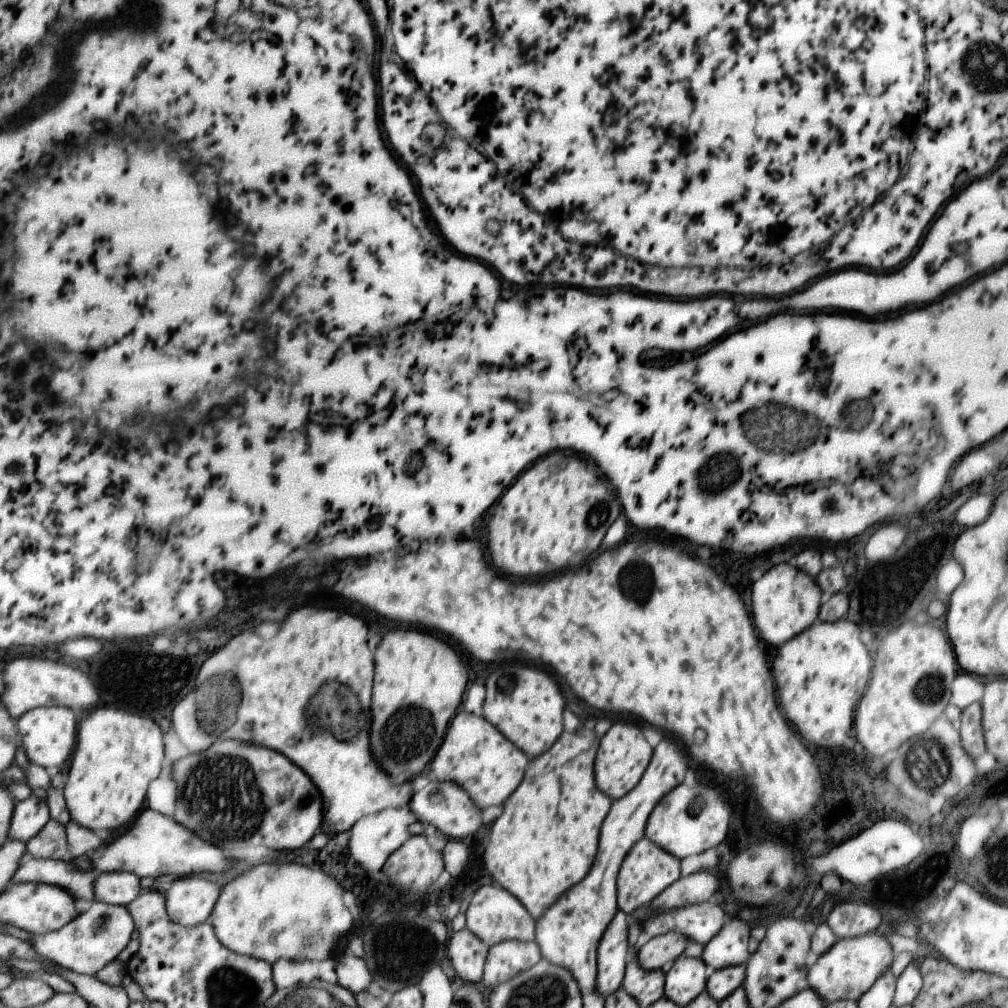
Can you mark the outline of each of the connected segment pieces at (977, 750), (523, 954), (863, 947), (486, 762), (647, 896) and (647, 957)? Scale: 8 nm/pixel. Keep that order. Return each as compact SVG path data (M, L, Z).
M973 702L964 708L959 717L959 736L961 736L961 748L965 754L975 760L979 754L985 751L981 726L981 706L980 702Z
M509 940L488 947L481 982L489 988L513 979L540 962L540 947L536 941Z
M869 932L863 936L841 938L821 956L815 956L815 964L811 964L805 972L805 982L809 990L816 990L823 1004L837 1000L856 1001L861 994L872 988L873 982L891 966L893 950L887 938Z
M459 712L457 720L449 724L449 736L445 736L445 744L441 744L441 752L437 752L437 760L431 764L431 772L439 782L449 780L465 788L477 808L489 808L507 800L507 796L521 782L525 766L525 754L507 742L489 722L483 720L483 716L477 718L474 714Z
M641 836L641 840L633 846L629 860L625 860L625 868L621 866L621 880L617 880L617 888L621 888L621 912L626 915L645 904L649 904L661 891L679 879L679 859L672 853L665 852L652 841Z
M665 932L640 942L636 951L641 970L660 970L664 962L673 962L687 946L687 938L679 932Z

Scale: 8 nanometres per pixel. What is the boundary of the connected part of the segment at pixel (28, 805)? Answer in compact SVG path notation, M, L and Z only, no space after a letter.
M30 795L16 803L16 811L11 823L10 840L29 842L47 826L51 820L51 810L48 800Z

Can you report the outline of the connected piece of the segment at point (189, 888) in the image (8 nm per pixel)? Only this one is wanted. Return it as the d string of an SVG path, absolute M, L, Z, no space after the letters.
M201 876L177 878L165 892L169 918L192 927L211 920L222 887Z

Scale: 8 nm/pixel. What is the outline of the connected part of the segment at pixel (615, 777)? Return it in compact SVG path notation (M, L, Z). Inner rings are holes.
M619 722L613 724L601 738L601 752L595 754L595 762L593 762L597 790L609 796L609 800L621 799L621 796L631 791L636 786L637 780L641 779L643 770L649 764L649 758L652 758L651 746L645 742L639 728Z

